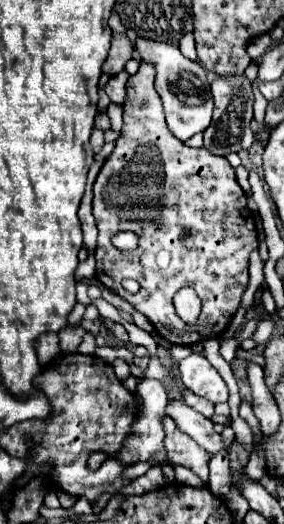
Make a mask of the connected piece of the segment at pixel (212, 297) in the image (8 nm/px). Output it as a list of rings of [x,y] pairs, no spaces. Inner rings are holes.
[[[141,63],[139,71],[135,75],[129,77],[129,83],[127,83],[127,103],[123,105],[123,129],[121,129],[121,137],[117,139],[117,145],[115,145],[115,151],[107,157],[101,173],[97,175],[97,181],[93,185],[93,217],[95,217],[95,223],[97,223],[97,229],[99,229],[99,241],[97,241],[97,249],[95,249],[95,259],[97,259],[97,279],[111,291],[119,293],[119,297],[123,297],[127,303],[131,303],[139,313],[143,313],[153,325],[155,325],[155,333],[159,337],[163,337],[165,341],[173,343],[173,345],[193,345],[193,343],[199,343],[201,339],[207,339],[207,337],[219,337],[223,335],[223,331],[227,329],[229,321],[233,319],[239,303],[241,303],[241,295],[247,287],[247,281],[249,281],[249,261],[239,261],[239,257],[243,255],[251,255],[251,251],[257,247],[257,229],[255,229],[255,219],[251,215],[251,211],[247,209],[247,197],[243,193],[243,189],[239,187],[239,183],[235,181],[235,169],[229,165],[229,161],[225,157],[219,157],[219,155],[213,155],[205,149],[191,149],[187,147],[185,143],[181,143],[177,137],[173,137],[173,133],[167,129],[165,125],[165,117],[163,117],[163,107],[161,107],[161,99],[153,87],[153,67],[147,65],[147,63]],[[119,231],[133,231],[137,237],[139,237],[139,245],[137,249],[133,251],[119,251],[113,247],[111,239],[115,233]],[[121,279],[135,279],[139,281],[141,289],[137,295],[125,295],[125,291],[121,289]],[[181,287],[193,287],[201,299],[201,315],[199,319],[189,325],[185,323],[183,319],[179,319],[179,315],[175,313],[173,309],[173,295],[175,291],[179,291]]]

